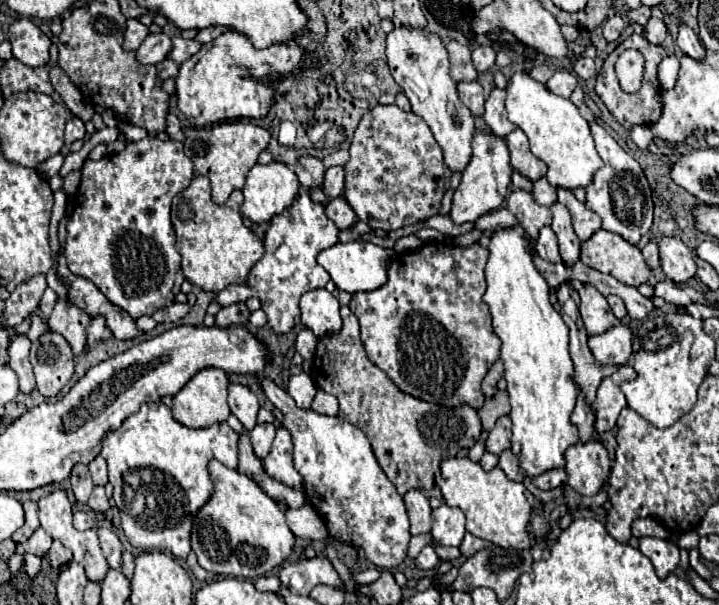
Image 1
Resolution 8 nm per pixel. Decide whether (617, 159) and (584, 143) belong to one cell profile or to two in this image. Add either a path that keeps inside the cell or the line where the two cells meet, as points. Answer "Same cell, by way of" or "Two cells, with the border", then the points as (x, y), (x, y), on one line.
Two cells, with the border (584, 189), (592, 182), (594, 174), (604, 167), (604, 161), (596, 150), (596, 143), (594, 142), (587, 118)

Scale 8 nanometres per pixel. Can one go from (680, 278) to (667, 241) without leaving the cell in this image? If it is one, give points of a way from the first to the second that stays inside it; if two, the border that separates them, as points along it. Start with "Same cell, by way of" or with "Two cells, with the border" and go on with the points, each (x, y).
Same cell, by way of (676, 260)

